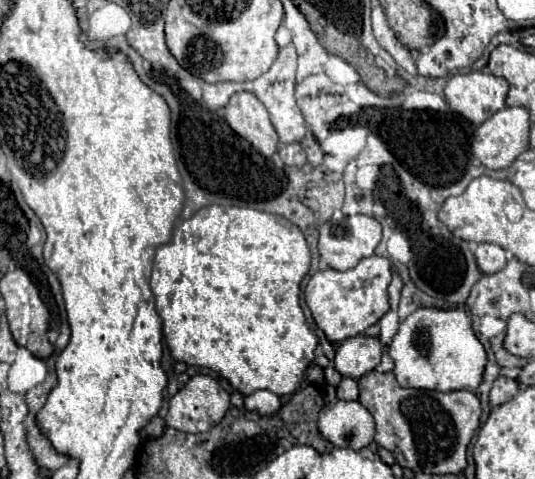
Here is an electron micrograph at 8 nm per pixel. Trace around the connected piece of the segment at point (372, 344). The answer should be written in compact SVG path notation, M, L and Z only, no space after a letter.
M371 336L347 338L337 346L335 370L341 372L341 376L359 380L381 362L382 354L383 346L379 338Z

